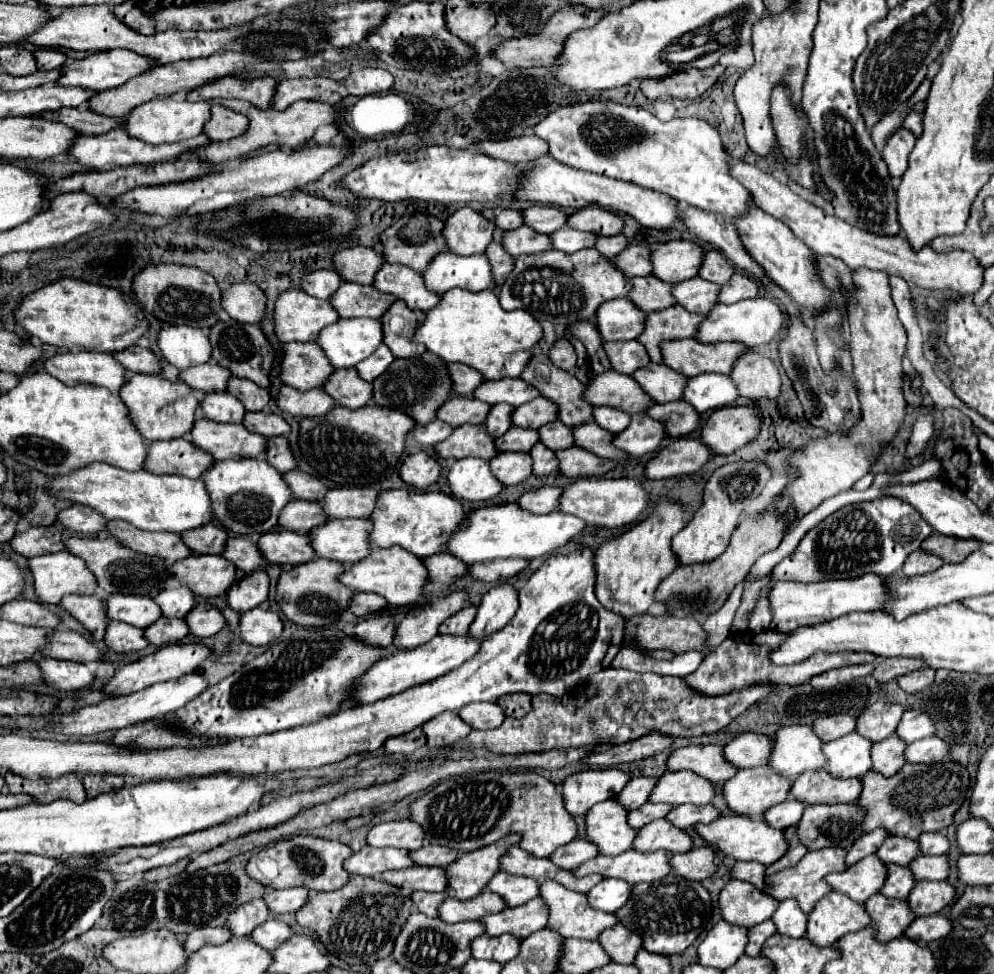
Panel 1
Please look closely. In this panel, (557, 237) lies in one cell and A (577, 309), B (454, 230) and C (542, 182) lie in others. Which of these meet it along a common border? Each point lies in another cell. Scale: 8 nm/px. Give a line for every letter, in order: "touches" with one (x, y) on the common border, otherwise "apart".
A: touches (572, 252)
B: apart
C: apart

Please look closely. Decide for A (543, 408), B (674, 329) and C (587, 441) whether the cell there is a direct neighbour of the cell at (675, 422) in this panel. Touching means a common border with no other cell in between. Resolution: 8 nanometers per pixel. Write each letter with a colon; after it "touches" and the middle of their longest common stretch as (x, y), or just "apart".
A: apart
B: apart
C: apart

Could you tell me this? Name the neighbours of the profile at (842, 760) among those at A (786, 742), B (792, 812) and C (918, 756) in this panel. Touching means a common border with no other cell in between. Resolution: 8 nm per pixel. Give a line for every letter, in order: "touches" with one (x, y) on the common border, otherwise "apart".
A: touches (822, 754)
B: apart
C: apart

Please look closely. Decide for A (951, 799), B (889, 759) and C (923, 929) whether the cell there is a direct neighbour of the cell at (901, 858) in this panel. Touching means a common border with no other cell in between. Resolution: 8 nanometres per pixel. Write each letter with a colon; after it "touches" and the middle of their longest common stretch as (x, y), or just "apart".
A: touches (902, 837)
B: apart
C: apart

